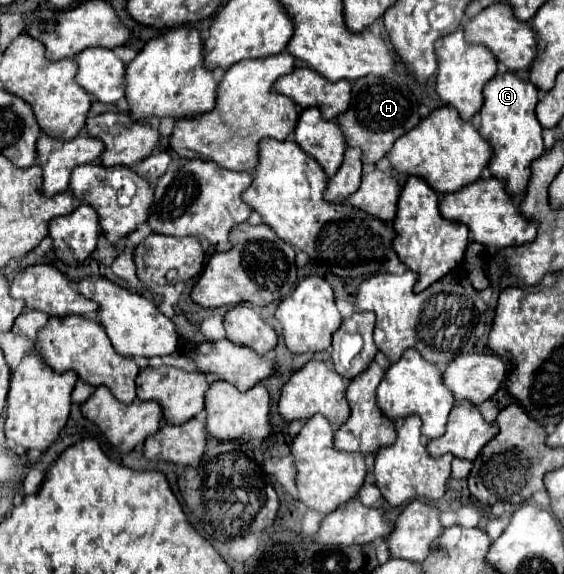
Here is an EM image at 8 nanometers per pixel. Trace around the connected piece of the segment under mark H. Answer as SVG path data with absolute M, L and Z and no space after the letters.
M366 76L352 84L352 102L350 108L338 116L338 124L346 136L348 146L362 148L364 164L380 162L390 150L392 144L410 132L420 122L418 102L408 88L398 86L394 80Z

